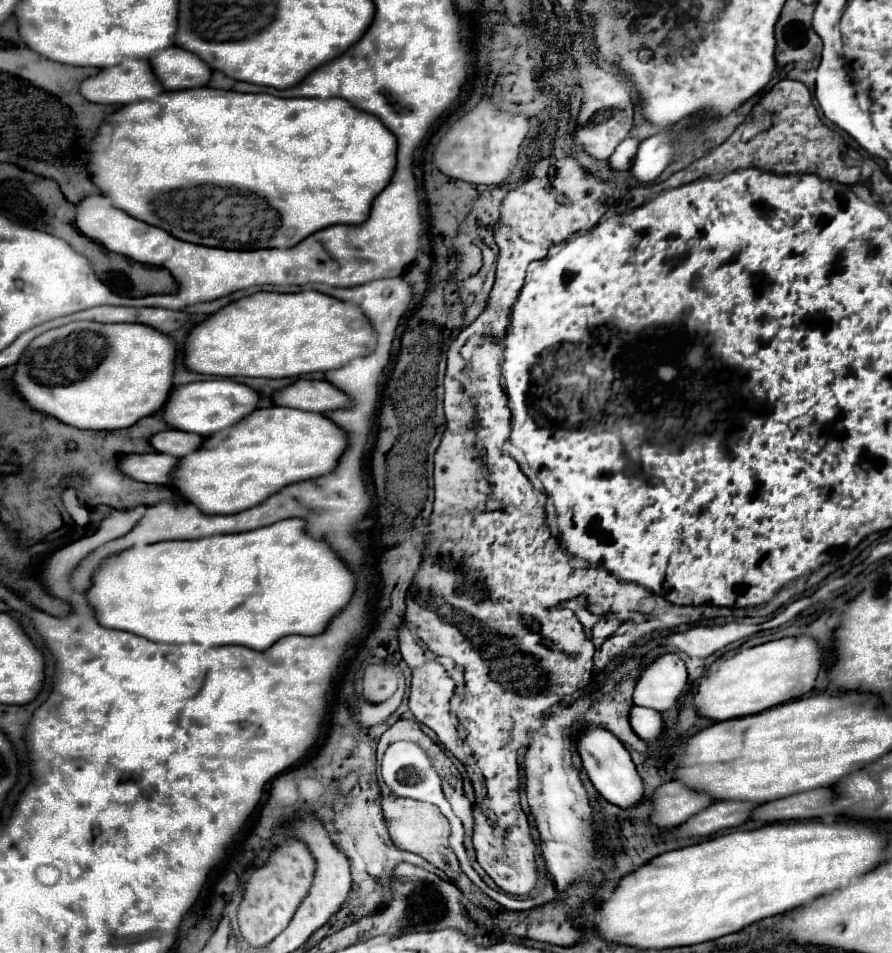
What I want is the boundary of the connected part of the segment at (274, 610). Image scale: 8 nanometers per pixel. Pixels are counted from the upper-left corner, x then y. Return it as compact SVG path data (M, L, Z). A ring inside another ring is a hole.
M291 518L291 520L281 520L271 526L251 530L251 532L209 536L209 538L199 538L199 540L167 540L167 542L157 542L157 544L137 544L119 554L111 554L93 572L91 588L87 590L87 602L93 608L97 622L101 626L141 634L143 638L149 638L153 642L167 642L167 644L193 642L193 644L201 644L205 648L239 644L239 646L247 646L251 650L267 650L273 642L277 642L283 636L321 634L321 630L325 630L325 622L329 622L329 618L333 618L333 614L337 614L337 610L341 610L349 602L353 592L355 592L355 576L345 566L345 562L341 562L341 558L337 558L337 554L333 554L333 550L329 550L327 542L309 538L309 534L305 534L305 520Z

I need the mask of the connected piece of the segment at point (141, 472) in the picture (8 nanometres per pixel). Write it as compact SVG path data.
M151 452L151 454L123 454L117 460L117 468L119 470L125 468L123 474L127 474L129 478L139 480L139 482L153 482L153 484L171 484L171 470L175 468L175 464L177 464L175 456L157 454L157 452Z

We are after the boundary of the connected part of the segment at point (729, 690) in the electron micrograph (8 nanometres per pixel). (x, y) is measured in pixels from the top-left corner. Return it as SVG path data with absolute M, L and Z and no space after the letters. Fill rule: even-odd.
M781 638L765 642L737 652L735 656L723 660L711 676L703 678L695 696L695 710L699 716L709 720L729 720L749 714L759 714L761 710L773 708L787 700L799 698L811 692L825 670L819 668L821 650L813 638Z

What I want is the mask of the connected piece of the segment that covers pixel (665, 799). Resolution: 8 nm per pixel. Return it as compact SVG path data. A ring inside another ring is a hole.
M665 782L661 784L653 796L653 812L651 812L651 824L661 828L679 826L693 814L707 808L713 800L707 794L693 792L681 782Z

